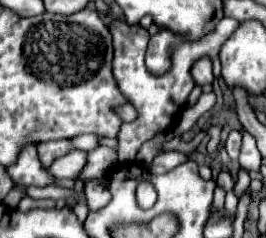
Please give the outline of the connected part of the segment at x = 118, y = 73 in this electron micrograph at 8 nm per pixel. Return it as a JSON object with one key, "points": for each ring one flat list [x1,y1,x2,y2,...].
{"points":[[222,18,216,26,216,30,212,34,208,34,206,38,200,39,198,42,184,43,177,46,172,53,172,67,168,76,152,76,148,70,146,70,146,64,144,64,144,56,146,56,146,48,148,48,148,40,150,40,150,34,146,28,142,26,132,26,128,22,112,22,110,26,110,32,112,32,112,38,114,38,114,78,118,82,118,88,122,90,122,94,132,102,132,106,136,108,138,116,134,122,128,122,120,128,120,134,118,134,118,160,120,164,128,164,128,162,134,162,134,156,138,152,138,148,150,140,154,134,158,132,164,132,168,128,172,128,172,124,178,120,180,112,184,110,186,106,186,98,188,94,192,92,194,88,194,82,190,82,190,68,202,57,209,57,212,63,215,63,215,68,219,68,221,72,221,63,219,60,220,46,230,38,230,34,240,26,238,20,234,18]]}

